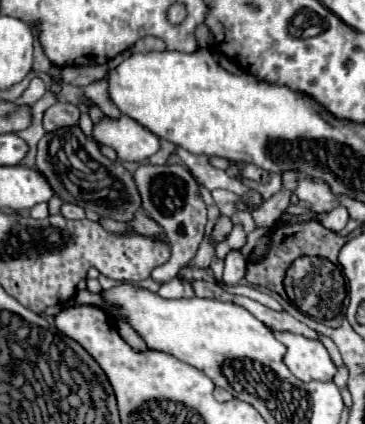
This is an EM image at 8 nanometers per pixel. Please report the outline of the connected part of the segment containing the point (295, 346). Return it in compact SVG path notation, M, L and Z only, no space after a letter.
M275 332L275 336L287 346L283 362L297 378L309 382L309 380L331 380L335 376L337 368L333 366L327 348L321 342L295 336L291 332Z

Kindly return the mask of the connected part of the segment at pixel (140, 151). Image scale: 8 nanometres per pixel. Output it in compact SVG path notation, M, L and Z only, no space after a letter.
M129 116L119 120L103 118L93 126L93 136L101 144L111 146L121 162L143 162L159 150L159 138Z

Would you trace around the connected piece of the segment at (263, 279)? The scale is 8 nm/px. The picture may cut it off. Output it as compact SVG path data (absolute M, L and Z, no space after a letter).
M295 222L295 224L277 224L271 232L271 240L267 246L267 256L263 260L249 260L245 280L255 286L269 288L273 292L283 292L283 272L291 266L291 260L307 254L307 256L327 256L329 260L335 260L339 256L341 246L345 244L345 238L339 234L327 230L319 222Z

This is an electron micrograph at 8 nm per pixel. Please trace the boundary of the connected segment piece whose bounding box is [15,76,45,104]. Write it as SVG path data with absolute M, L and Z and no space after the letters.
M35 76L35 78L31 78L31 84L29 84L29 88L25 90L25 94L23 94L19 100L15 100L15 104L33 104L33 102L37 102L43 94L45 94L45 84L43 84L43 80L41 80L39 76Z

